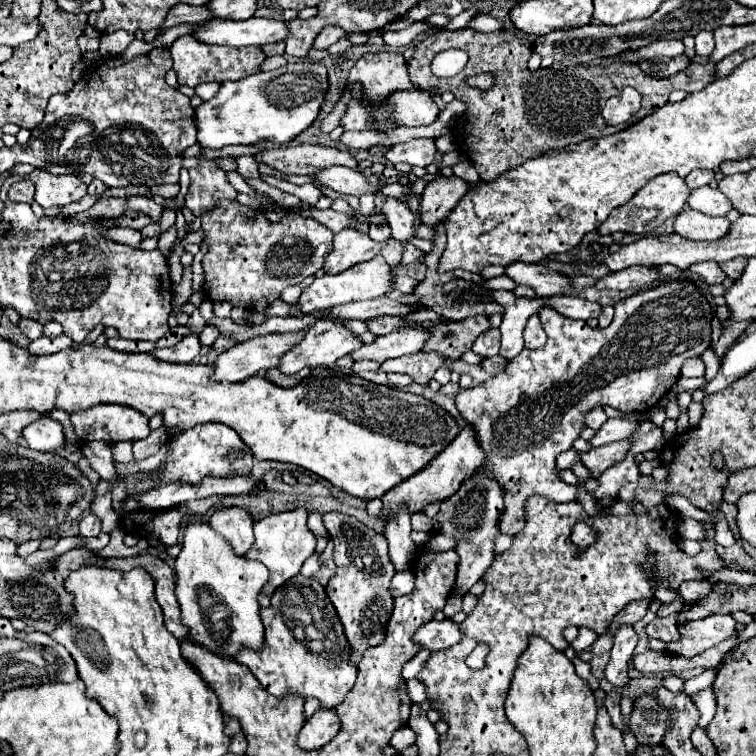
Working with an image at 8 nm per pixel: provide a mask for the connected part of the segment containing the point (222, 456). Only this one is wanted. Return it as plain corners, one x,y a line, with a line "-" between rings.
207,422
191,430
183,430
177,438
171,440
169,456
163,460
163,466
157,470
167,482
183,480
189,484
199,484
205,476
243,476
249,474
253,466
251,448
239,438
235,430
225,424

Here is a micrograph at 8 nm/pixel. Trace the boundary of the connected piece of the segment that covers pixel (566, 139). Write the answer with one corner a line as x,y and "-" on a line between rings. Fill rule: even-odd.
463,28
463,30
439,30
431,36
427,36
423,42
419,42
415,46
415,54
409,60
409,76
411,82
419,88
433,88
439,94
443,92
453,92
455,98
465,100
467,102
467,112
463,114
463,118
455,124
457,132
453,132
453,136
457,138
457,146
459,150
469,158
469,162
475,166
475,170
479,172
481,180
495,180
501,172
515,168
519,164
523,164
529,158
535,158
547,150
555,150
555,148
565,148
569,144
577,144
585,138
599,138
599,136
607,136
613,132
619,132
621,126
609,126
603,122
601,116
601,108
605,106
605,102
611,96
619,96
621,90
625,86
633,86
637,92
641,92
643,96
643,106
639,110
639,118
645,118
647,114
651,114
653,110
661,108
663,104
667,104
669,92
671,90
685,90
685,92
697,92
703,90
707,84
711,84
715,80
715,62
707,62
707,64
689,64
689,68
685,68
679,74
673,74
669,78
651,78
647,74
641,72
641,68
637,64
623,64
623,62
609,62
609,60
597,60
597,62
589,62
589,64
561,64
561,62
553,62
553,70
557,70
557,74
545,74
543,68
539,68
539,72
529,72
527,68
527,60
529,60
529,40
525,36
515,36
511,32
505,30
497,30
497,32
477,32
471,28
-
449,48
461,48
469,54
469,62
467,68
463,68
457,76
453,78
435,78
431,74
431,60
439,54
439,50
449,50
-
477,74
493,74
495,84
491,90
477,90
471,88
465,80
469,76
477,76

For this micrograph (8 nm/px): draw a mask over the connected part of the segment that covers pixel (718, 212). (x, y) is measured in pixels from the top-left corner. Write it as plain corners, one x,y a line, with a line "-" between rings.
709,186
693,190
689,196
689,206
707,216
725,216
733,208
729,204
729,198
721,190

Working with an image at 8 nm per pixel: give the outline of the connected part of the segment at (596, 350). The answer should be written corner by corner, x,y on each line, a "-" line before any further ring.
679,278
679,280
665,280
661,282
659,286
655,288
649,288
645,292
637,292
633,296
627,296
623,300
619,300
615,306
615,316
613,316
613,322
607,326
607,328
591,328
587,326
583,320
571,320
571,318
565,318
565,316
559,316
559,312
555,308
549,308
545,306
541,312
539,312
539,318
541,318
541,324
545,328
545,334
547,334
547,344
543,348
537,348
537,350
523,350
521,356
513,358
505,372
489,378
487,382
475,386
475,388
467,388
467,390
461,390
455,398
455,404
459,408
459,412
463,414
463,418
475,428
477,432
477,438
487,454
485,458
485,466
491,468
495,472
495,478
501,482
503,490
505,490
505,514
501,516
501,534
519,534
525,526
525,500
529,500
529,496
545,496
547,500
551,502
571,502
575,500
575,486
571,484
565,484
559,480
557,476
557,466
555,466
555,458
569,450
573,446
573,440
579,436
581,428
585,426
583,422
583,414
591,408
597,408
597,406
603,406
603,404
609,404
611,408
617,408
621,412
645,412
645,410
651,410
655,408
661,398
671,390
671,386
679,380
679,370
683,366
685,360
689,358
695,358
695,356
701,356
709,346
711,346
711,320
713,320
713,308
709,306
705,294
701,294
699,286
695,282
691,282
689,278

